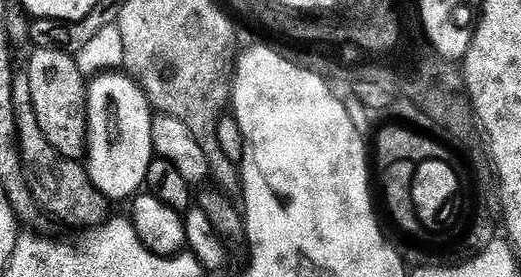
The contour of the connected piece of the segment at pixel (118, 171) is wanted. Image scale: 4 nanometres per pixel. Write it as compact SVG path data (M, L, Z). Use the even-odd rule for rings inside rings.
M103 73L93 76L86 89L86 155L84 166L90 172L91 181L106 194L111 201L130 201L143 190L148 165L155 154L152 141L152 125L155 116L148 97L138 88L138 84L125 73Z

